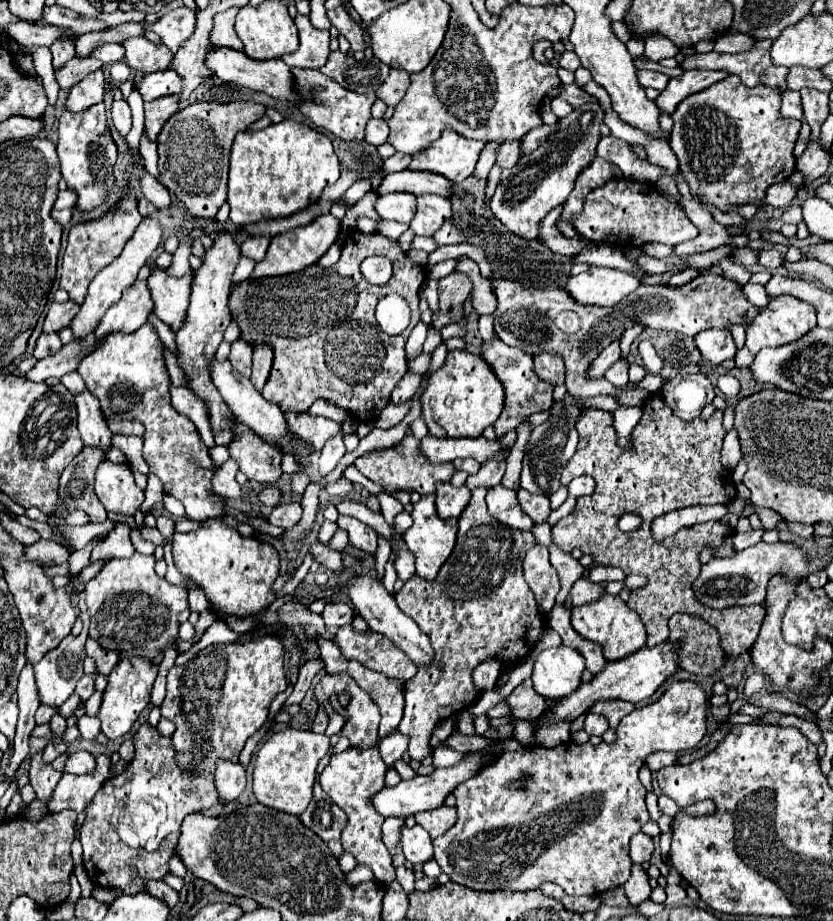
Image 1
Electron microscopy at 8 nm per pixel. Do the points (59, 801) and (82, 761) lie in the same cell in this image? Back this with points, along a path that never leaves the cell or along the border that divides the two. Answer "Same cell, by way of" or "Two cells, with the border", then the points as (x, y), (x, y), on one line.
Two cells, with the border (63, 773), (69, 773), (72, 775), (79, 776), (93, 773), (96, 768), (95, 758)

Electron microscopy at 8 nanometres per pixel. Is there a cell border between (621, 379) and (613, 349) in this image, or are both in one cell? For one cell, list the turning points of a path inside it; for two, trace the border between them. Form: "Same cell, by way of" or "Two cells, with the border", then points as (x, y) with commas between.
Two cells, with the border (603, 381), (603, 376), (606, 374), (606, 371), (610, 370), (610, 367), (613, 367), (614, 363), (617, 363), (621, 358)

